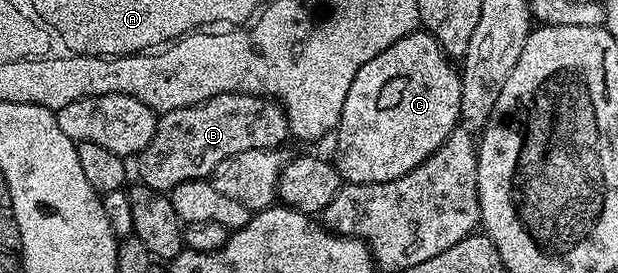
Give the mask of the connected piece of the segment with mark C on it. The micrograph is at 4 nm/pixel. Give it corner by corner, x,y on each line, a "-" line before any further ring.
415,30
410,32
404,38
400,38
396,42
392,42
392,46
388,46
388,50
384,50
380,54
376,54
376,58
372,58
372,62
364,62
364,66
360,66
360,70
356,74
356,78
352,78
352,86
348,86
348,94
344,98
344,106
342,107
342,115
338,117
338,127
334,140
334,156
332,155
332,163
334,169
342,177
347,184
375,184
376,182
392,182
396,178
400,178
404,174
408,174
416,166
420,166
420,162
424,162
424,158
428,158
442,143
448,138
448,134
452,129
459,127
462,120
462,111
460,110
460,94
462,90
462,78
457,67
452,65
451,57
447,56
444,49
436,42
436,38
431,36
425,30

